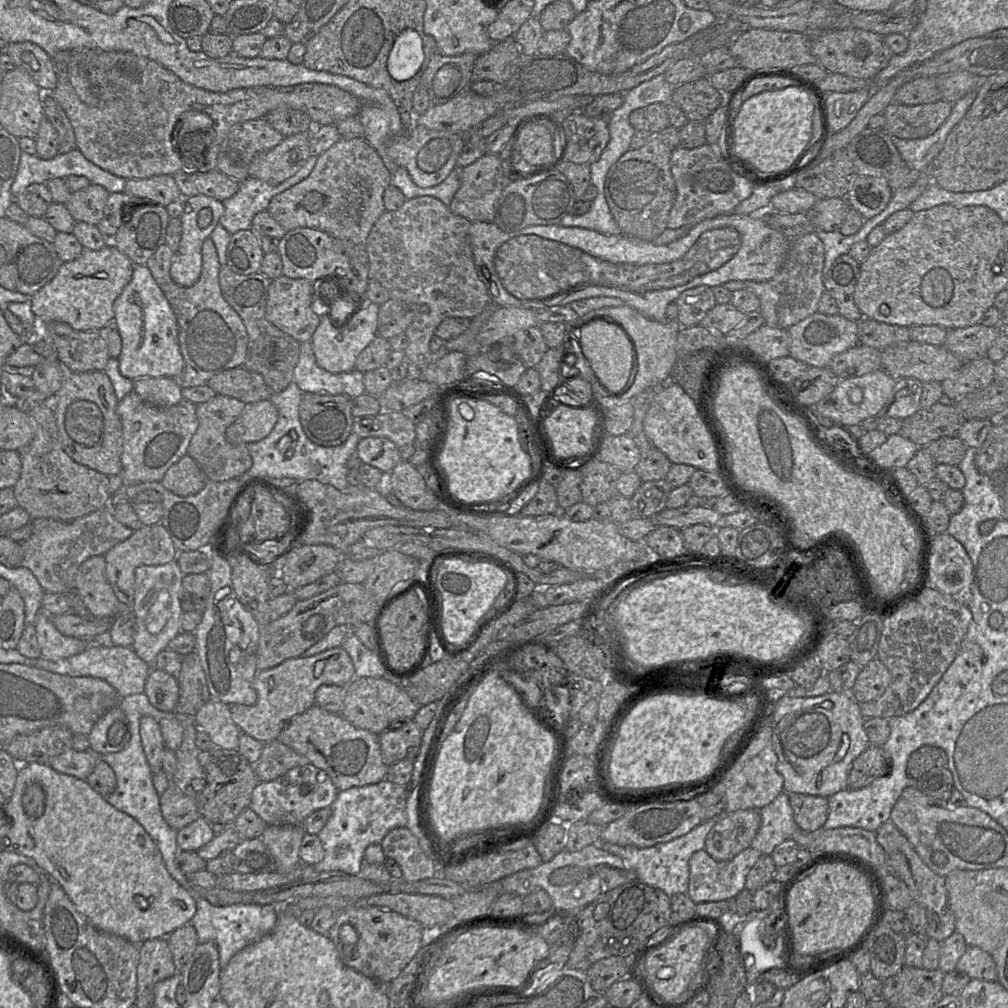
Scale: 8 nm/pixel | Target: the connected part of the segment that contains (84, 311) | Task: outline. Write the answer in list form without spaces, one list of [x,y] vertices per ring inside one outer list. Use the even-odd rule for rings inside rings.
[[[112,243],[107,245],[101,250],[91,250],[91,249],[85,249],[80,254],[80,256],[72,261],[64,262],[56,276],[47,283],[44,287],[42,287],[36,294],[34,294],[31,298],[31,309],[35,317],[37,318],[37,323],[39,325],[39,333],[41,332],[41,325],[48,324],[50,322],[64,322],[67,323],[69,326],[71,326],[73,329],[77,331],[99,331],[105,326],[107,326],[109,323],[115,320],[115,314],[116,314],[116,304],[121,297],[122,293],[124,292],[126,286],[131,281],[133,272],[134,272],[135,265],[132,263],[132,261],[129,259],[128,256],[126,256],[124,253],[122,253],[115,245]]]

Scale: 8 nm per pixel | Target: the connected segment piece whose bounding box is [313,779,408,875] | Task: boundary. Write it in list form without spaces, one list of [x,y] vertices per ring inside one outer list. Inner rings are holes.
[[[386,779],[362,787],[351,787],[338,792],[336,799],[331,804],[332,815],[324,828],[317,834],[324,848],[324,858],[313,865],[318,873],[329,871],[342,871],[349,875],[358,875],[364,861],[366,848],[371,844],[381,844],[385,835],[394,828],[406,827],[407,813],[406,801],[408,786],[396,785]]]

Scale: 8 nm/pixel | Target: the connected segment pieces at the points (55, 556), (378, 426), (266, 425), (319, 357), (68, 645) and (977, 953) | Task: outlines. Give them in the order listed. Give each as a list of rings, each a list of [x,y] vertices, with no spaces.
[[[109,505],[72,521],[39,518],[31,523],[32,534],[22,543],[21,566],[31,570],[46,593],[73,592],[76,573],[86,559],[104,555],[134,532],[115,519]]]
[[[382,410],[373,416],[354,417],[352,432],[360,438],[386,437],[397,446],[401,460],[414,453],[415,425],[401,411]]]
[[[270,399],[246,404],[238,418],[226,429],[231,444],[249,444],[267,437],[278,420],[278,410]]]
[[[366,300],[365,304],[354,305],[351,320],[342,326],[333,325],[329,315],[320,316],[319,325],[310,340],[317,364],[331,373],[341,373],[355,369],[357,356],[377,335],[380,305],[369,300]]]
[[[43,610],[38,612],[34,627],[41,657],[49,660],[69,658],[83,652],[89,642],[62,634]]]
[[[968,946],[959,959],[956,970],[966,973],[971,979],[997,981],[996,964],[989,953],[977,946]]]

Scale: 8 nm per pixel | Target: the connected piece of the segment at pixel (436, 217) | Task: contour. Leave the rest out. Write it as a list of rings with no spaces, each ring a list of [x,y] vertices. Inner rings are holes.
[[[421,196],[406,200],[405,203],[396,211],[385,211],[374,223],[365,243],[365,249],[369,257],[369,279],[378,281],[389,293],[390,298],[402,300],[404,302],[413,302],[417,304],[426,304],[428,311],[417,314],[412,323],[406,329],[405,334],[408,337],[408,346],[404,350],[408,373],[406,378],[421,379],[421,374],[426,366],[434,359],[435,355],[430,350],[430,340],[435,335],[437,326],[448,317],[465,317],[472,319],[480,314],[491,301],[485,284],[479,279],[475,267],[473,252],[470,243],[469,229],[471,226],[469,220],[454,214],[449,207],[444,205],[439,199],[431,196]]]

